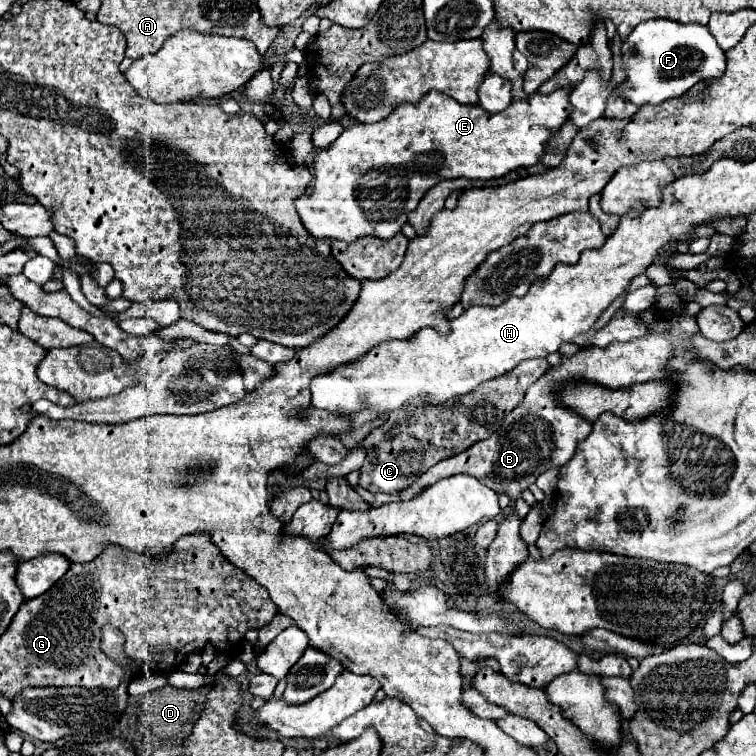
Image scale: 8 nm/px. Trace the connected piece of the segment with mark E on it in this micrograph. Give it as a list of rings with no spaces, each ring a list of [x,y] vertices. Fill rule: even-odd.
[[[562,86],[548,96],[534,92],[524,100],[514,100],[504,112],[496,114],[486,112],[480,104],[460,104],[446,94],[432,90],[418,104],[400,104],[380,122],[352,124],[328,148],[318,150],[314,156],[312,180],[306,192],[296,200],[300,220],[314,238],[354,242],[360,236],[378,236],[388,240],[402,230],[406,214],[412,212],[420,198],[438,182],[456,178],[490,180],[500,178],[510,170],[538,164],[546,154],[548,140],[562,128],[572,112],[572,90],[574,86]]]

